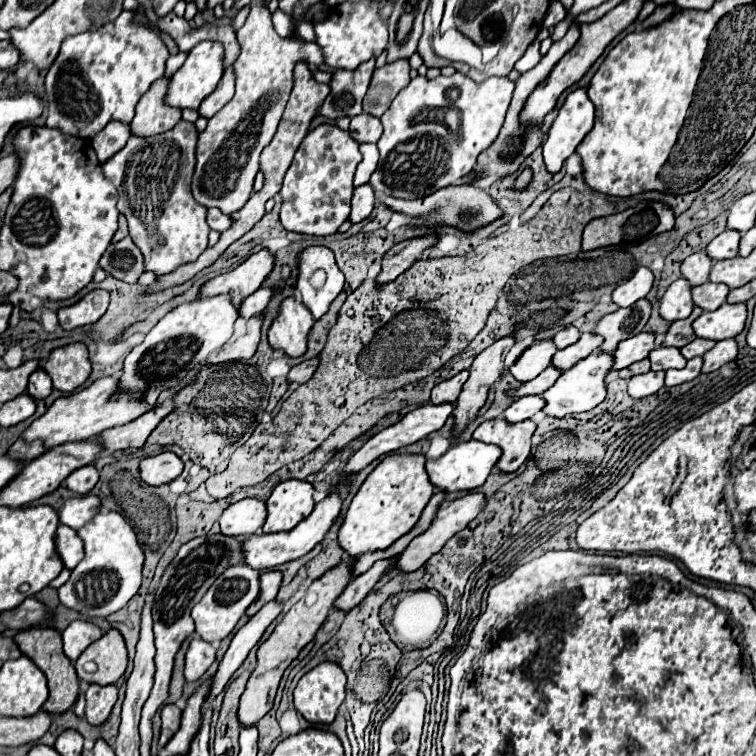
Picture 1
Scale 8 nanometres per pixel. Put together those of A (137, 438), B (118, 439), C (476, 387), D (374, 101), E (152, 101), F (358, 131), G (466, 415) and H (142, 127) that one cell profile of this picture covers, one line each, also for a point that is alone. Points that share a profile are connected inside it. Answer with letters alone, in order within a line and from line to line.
A B
C G
D
E H
F

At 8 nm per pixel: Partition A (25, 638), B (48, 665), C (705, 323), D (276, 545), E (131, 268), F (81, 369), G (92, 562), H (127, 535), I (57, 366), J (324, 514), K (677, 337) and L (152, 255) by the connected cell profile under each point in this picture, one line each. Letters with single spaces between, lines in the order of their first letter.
A B
C
D J
E
F I
G H
K
L

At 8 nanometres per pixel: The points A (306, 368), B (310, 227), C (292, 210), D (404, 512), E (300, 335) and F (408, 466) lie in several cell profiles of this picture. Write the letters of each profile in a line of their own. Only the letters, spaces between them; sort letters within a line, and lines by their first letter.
A
B C
D F
E

